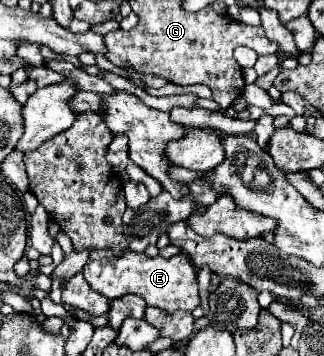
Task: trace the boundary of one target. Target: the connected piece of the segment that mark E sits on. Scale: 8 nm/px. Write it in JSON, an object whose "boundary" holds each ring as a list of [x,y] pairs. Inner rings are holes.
{"boundary":[[[92,250],[86,266],[82,268],[84,278],[96,290],[98,294],[114,300],[120,298],[118,294],[138,294],[146,300],[148,306],[156,306],[166,310],[168,314],[176,310],[192,312],[198,304],[198,280],[196,280],[196,268],[190,262],[186,254],[178,254],[172,258],[150,258],[146,254],[138,252],[126,252],[120,256],[114,256],[112,250]]]}

